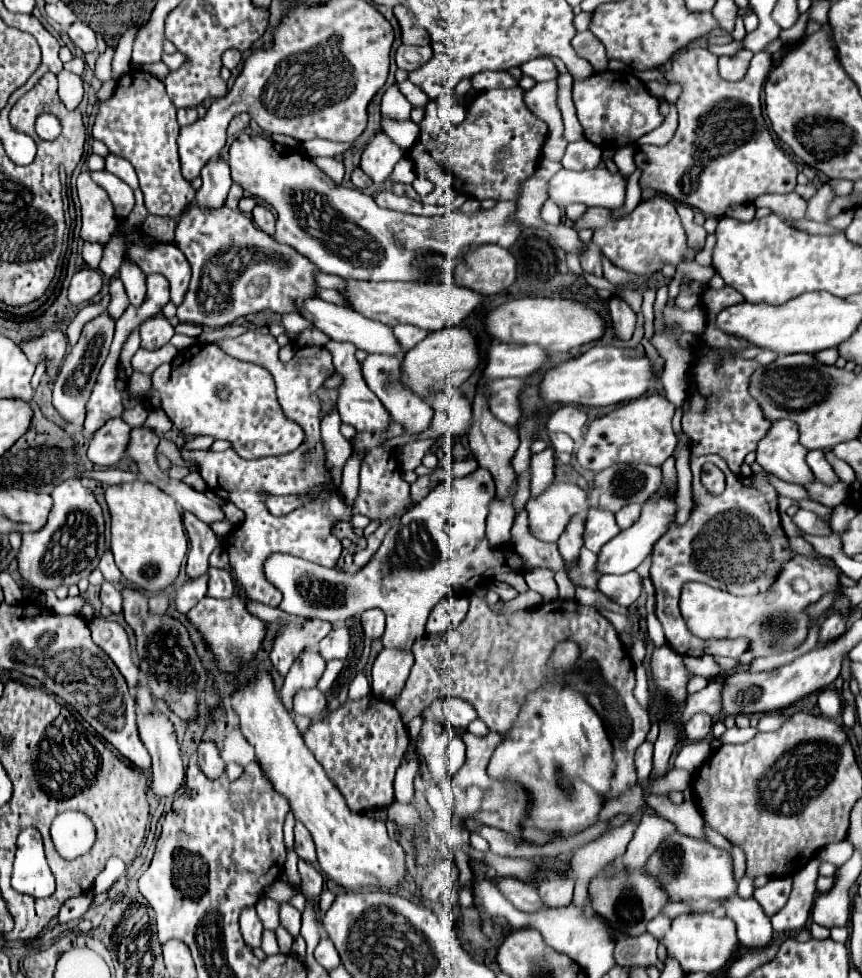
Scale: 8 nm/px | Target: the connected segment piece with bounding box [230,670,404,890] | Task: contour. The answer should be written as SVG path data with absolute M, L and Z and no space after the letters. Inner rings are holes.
M268 670L256 672L252 678L248 678L244 684L240 684L232 696L232 710L240 720L240 732L246 738L246 742L254 748L256 752L256 762L260 764L266 780L272 784L272 788L284 796L290 804L290 810L296 820L300 820L312 834L312 840L316 844L316 854L318 854L318 864L320 870L334 880L336 884L348 888L348 890L362 890L368 886L374 888L392 888L400 886L404 878L404 850L398 842L390 840L386 834L386 822L380 818L364 816L364 814L354 814L346 806L346 800L338 792L338 788L332 784L332 780L324 774L322 766L316 762L312 752L306 748L290 712L284 708L276 688L274 680Z

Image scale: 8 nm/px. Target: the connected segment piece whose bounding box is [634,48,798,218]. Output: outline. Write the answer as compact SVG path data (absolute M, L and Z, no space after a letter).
M690 48L672 58L672 70L664 72L666 80L682 86L678 98L678 130L666 146L640 146L634 162L642 170L640 188L652 188L660 194L668 194L674 200L698 208L704 216L724 216L732 204L752 204L766 192L790 192L796 186L796 164L776 146L766 122L762 118L760 92L770 72L772 54L762 50L754 54L748 74L740 82L726 82L718 73L718 57L704 48Z

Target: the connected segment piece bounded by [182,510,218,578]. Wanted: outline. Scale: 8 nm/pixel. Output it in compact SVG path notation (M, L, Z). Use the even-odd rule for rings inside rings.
M186 510L182 512L182 520L184 520L188 540L190 540L186 572L190 578L198 578L200 574L204 574L208 570L208 556L218 546L216 534L212 532L212 528L208 524L204 524L202 520L198 520L194 514L190 514Z

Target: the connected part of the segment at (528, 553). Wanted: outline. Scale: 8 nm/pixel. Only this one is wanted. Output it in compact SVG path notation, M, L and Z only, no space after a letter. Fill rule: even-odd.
M522 510L516 516L516 522L512 526L512 542L514 542L516 552L526 560L524 570L548 568L552 572L560 572L564 568L564 560L562 560L562 554L560 554L558 546L540 542L534 536L530 536L526 510Z

